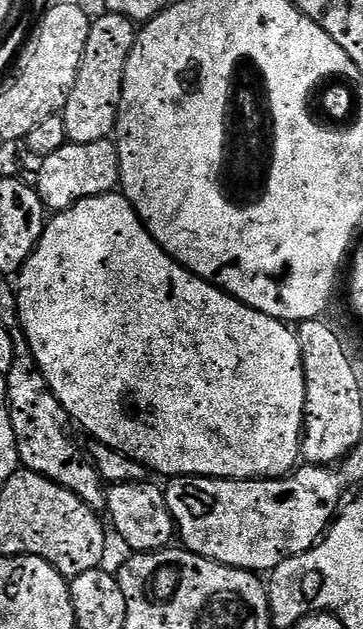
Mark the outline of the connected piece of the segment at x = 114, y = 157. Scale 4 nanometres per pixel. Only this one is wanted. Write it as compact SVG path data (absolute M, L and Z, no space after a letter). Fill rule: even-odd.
M111 138L93 143L64 144L58 153L52 153L42 161L44 176L38 182L38 190L53 212L64 211L73 203L89 199L91 195L103 195L117 186L120 174L120 154ZM113 186L113 187L112 187ZM53 207L53 208L52 208Z

